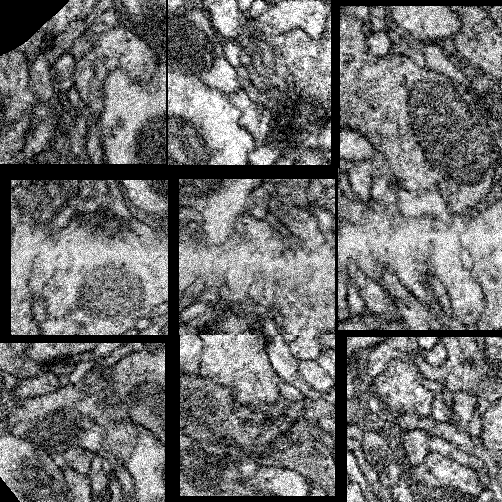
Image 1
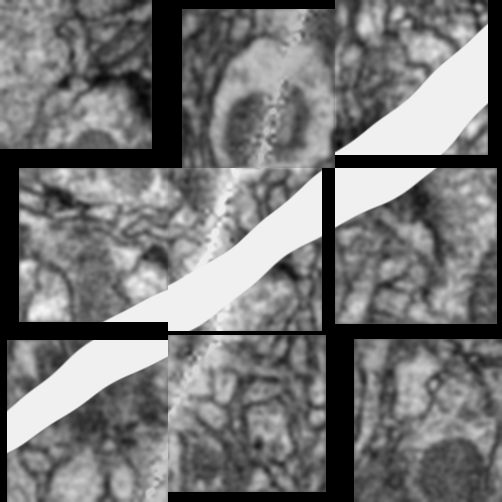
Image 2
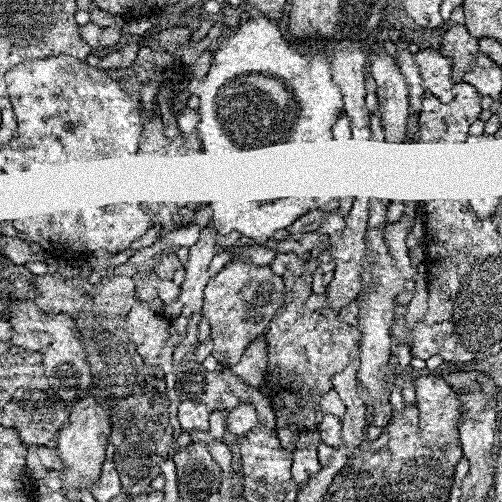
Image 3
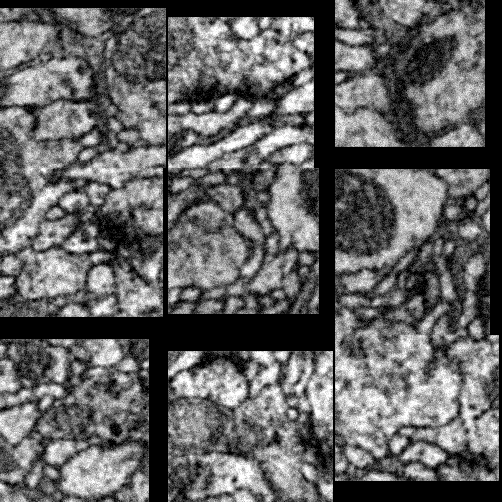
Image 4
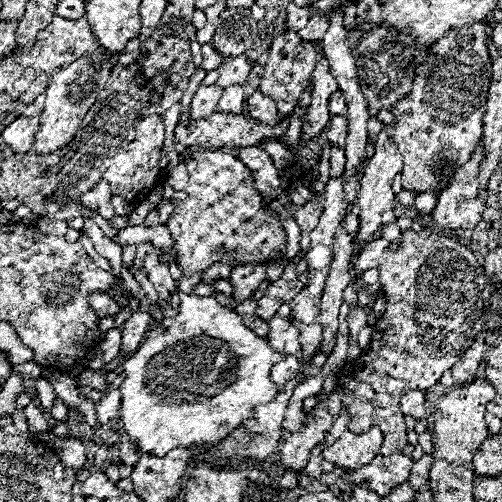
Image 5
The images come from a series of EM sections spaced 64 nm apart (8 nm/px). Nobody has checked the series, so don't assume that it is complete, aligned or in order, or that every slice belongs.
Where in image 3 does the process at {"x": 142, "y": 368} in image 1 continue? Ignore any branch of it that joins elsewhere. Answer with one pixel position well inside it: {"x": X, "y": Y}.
{"x": 149, "y": 292}

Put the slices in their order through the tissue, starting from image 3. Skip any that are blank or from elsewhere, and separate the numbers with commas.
3, 4, 5, 2, 1

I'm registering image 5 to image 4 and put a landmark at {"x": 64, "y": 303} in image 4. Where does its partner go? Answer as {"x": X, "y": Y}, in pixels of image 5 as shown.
{"x": 256, "y": 63}

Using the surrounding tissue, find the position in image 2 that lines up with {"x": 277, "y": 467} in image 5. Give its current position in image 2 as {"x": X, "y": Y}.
{"x": 360, "y": 6}

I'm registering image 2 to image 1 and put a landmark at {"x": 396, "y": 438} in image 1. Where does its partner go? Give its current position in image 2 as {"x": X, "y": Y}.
{"x": 238, "y": 461}

